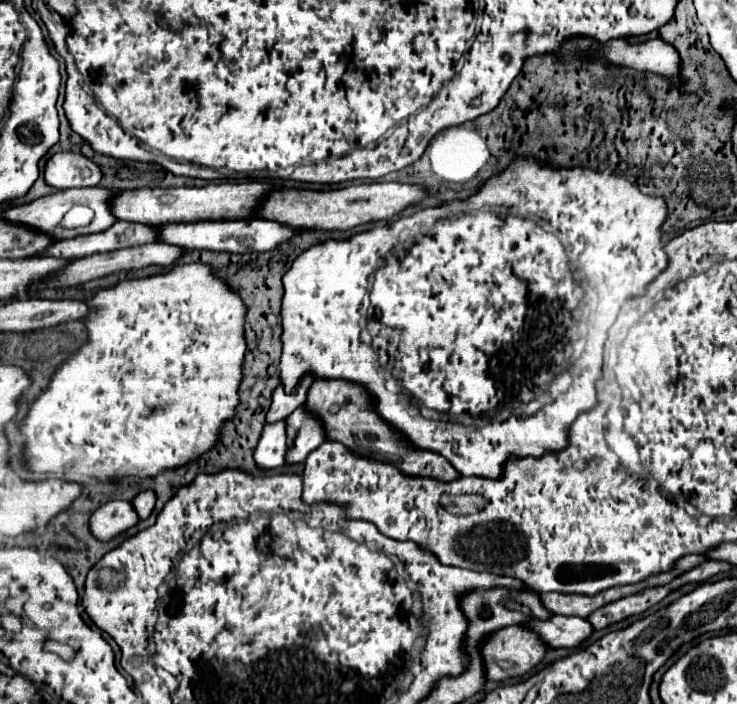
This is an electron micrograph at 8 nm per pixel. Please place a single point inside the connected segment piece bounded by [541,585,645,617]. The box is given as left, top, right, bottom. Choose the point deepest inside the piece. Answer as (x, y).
(559, 603)

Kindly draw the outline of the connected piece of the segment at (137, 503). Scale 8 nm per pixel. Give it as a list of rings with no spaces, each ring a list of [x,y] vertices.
[[[153,489],[141,491],[141,493],[133,499],[133,507],[137,509],[139,519],[147,519],[147,517],[151,515],[151,511],[153,511],[153,507],[155,507],[155,499],[157,499],[157,495],[155,495]]]

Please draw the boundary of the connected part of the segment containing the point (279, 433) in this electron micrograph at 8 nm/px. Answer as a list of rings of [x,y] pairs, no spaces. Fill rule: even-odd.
[[[267,423],[261,439],[255,447],[255,463],[263,469],[275,469],[285,463],[289,445],[287,445],[287,423]]]

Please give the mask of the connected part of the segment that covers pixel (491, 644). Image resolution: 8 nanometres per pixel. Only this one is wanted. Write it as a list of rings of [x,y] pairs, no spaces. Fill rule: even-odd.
[[[505,627],[497,633],[493,633],[485,647],[483,647],[483,661],[489,673],[489,681],[509,681],[509,679],[519,679],[527,671],[531,671],[535,665],[541,663],[541,659],[547,655],[551,647],[531,629],[525,627]]]

